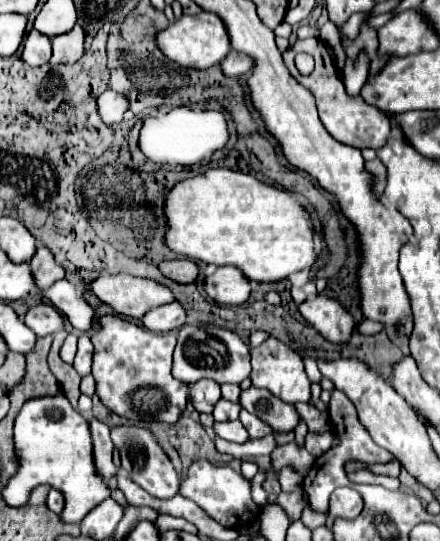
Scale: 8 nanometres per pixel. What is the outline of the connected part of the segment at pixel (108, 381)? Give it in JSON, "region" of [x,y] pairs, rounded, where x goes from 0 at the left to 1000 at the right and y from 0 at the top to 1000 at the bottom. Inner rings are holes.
{"region":[[[236,582],[223,590],[205,630],[214,638],[214,675],[209,675],[209,693],[218,701],[218,730],[236,745],[241,756],[255,763],[286,771],[286,774],[309,774],[309,778],[359,778],[359,782],[386,782],[405,778],[414,771],[423,745],[427,745],[427,712],[395,701],[386,682],[391,682],[391,652],[400,641],[400,616],[350,616],[332,612],[323,601],[277,590],[264,582]],[[350,719],[364,719],[373,726],[373,738],[382,745],[355,749],[350,741]],[[318,730],[336,730],[327,738],[341,738],[350,752],[359,752],[350,763],[336,760],[314,760],[309,741]]]}

